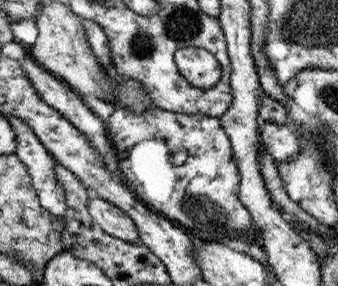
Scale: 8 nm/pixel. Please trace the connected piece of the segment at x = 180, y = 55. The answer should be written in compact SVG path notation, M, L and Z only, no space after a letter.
M193 46L176 52L176 64L185 80L192 82L197 89L213 89L223 74L219 62L211 52Z

